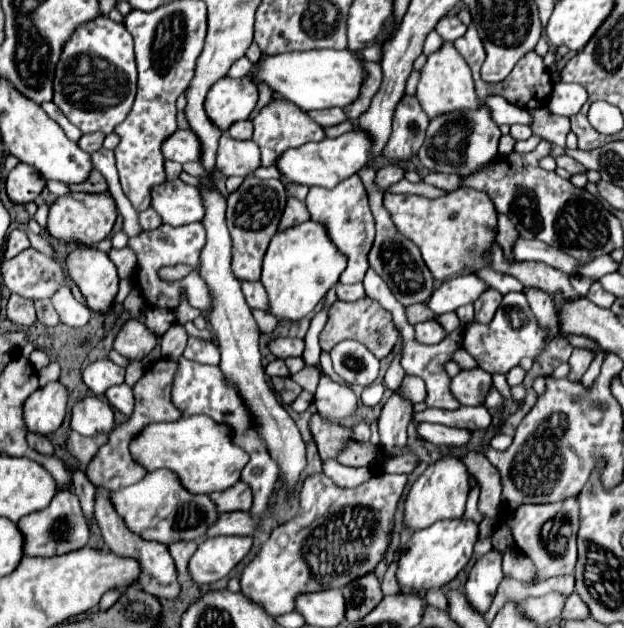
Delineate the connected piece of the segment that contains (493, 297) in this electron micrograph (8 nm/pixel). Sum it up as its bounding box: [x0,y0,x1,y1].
[474,288,502,322]

